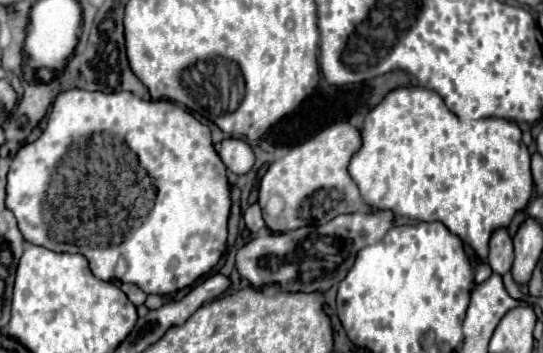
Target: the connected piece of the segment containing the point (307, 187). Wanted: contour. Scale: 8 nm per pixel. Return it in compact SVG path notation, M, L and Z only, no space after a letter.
M347 121L335 123L313 139L291 149L289 155L271 163L259 183L259 207L265 225L273 233L283 233L307 225L323 225L337 215L355 213L363 201L357 185L353 183L347 165L359 151L359 129Z

